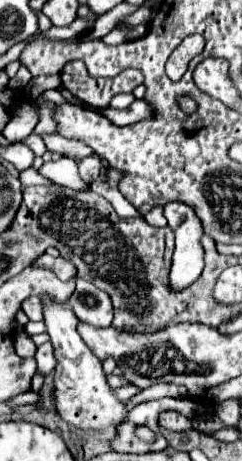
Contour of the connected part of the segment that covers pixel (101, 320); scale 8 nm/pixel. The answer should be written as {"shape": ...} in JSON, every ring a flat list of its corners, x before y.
{"shape":[[77,279,77,289,71,297,71,307,79,321,87,321,93,327,109,327,113,321,111,297,83,279]]}

